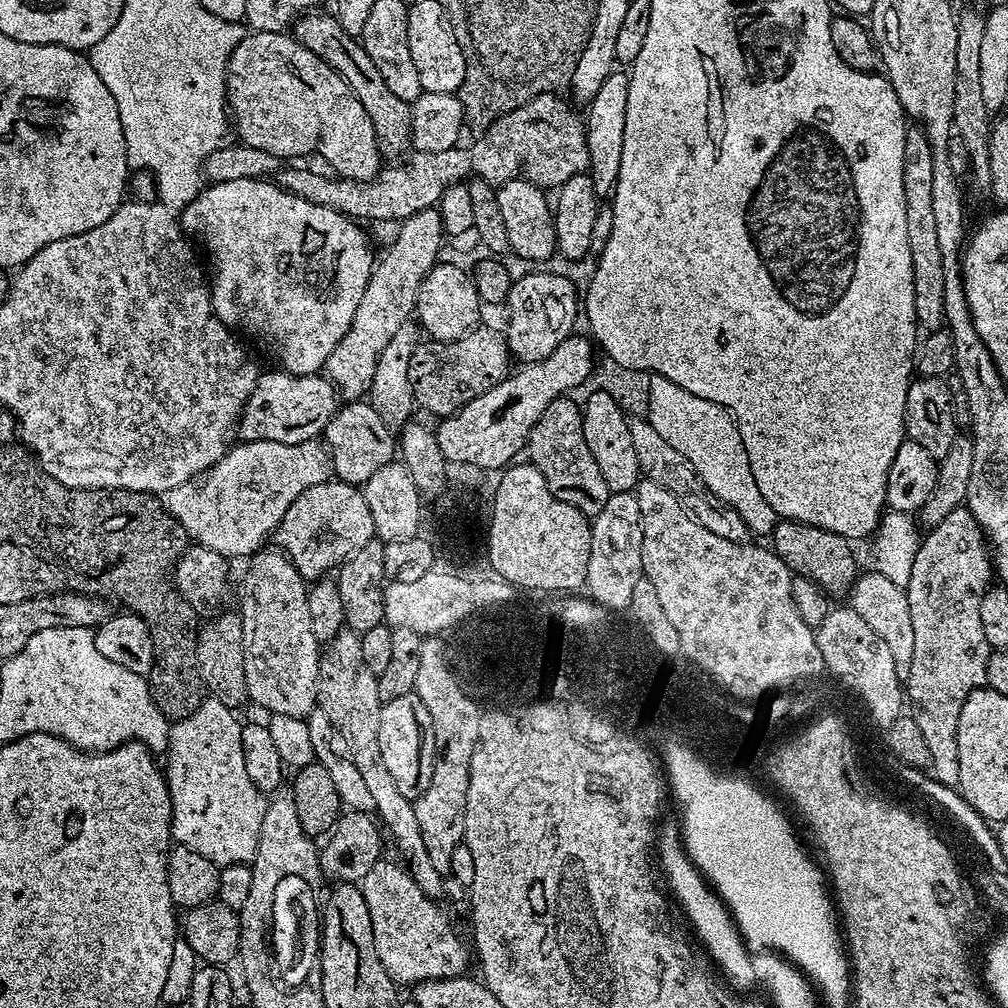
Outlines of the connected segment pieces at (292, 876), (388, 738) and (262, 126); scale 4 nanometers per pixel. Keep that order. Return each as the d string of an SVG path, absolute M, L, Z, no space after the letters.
M273 795L264 809L256 856L250 861L250 867L256 872L256 880L296 881L304 880L304 872L321 872L317 841L302 830L302 822L298 822L298 810L291 795L280 795Z
M411 695L381 703L378 714L378 750L382 766L386 766L390 778L394 778L398 794L402 794L410 801L423 794L426 786L430 786L432 777L434 760L431 755L424 756L424 736L426 740L426 728L422 723L417 701Z
M249 31L240 39L238 46L232 51L228 59L228 67L224 73L224 95L226 97L226 108L230 113L230 120L234 125L234 132L240 135L237 136L239 143L245 144L247 147L266 150L267 153L281 158L306 156L317 152L318 154L322 154L323 157L328 158L334 164L338 176L345 180L372 180L382 167L382 153L376 141L374 126L370 122L370 118L366 114L362 102L358 102L358 98L354 98L350 86L343 80L339 72L335 72L326 61L320 56L313 54L309 48L299 44L296 41L295 35L289 34L287 31Z

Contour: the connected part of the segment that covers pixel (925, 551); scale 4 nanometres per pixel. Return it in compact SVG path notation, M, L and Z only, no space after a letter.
M967 507L955 508L942 522L931 529L929 536L920 541L906 585L908 605L910 606L910 626L912 627L912 646L907 657L906 696L916 707L915 715L928 743L928 760L935 779L949 786L956 784L958 778L958 754L956 753L956 723L962 710L962 702L976 688L985 687L986 666L989 647L986 634L982 634L980 617L980 598L988 591L994 580L994 565L990 559L990 548L978 522L968 513Z

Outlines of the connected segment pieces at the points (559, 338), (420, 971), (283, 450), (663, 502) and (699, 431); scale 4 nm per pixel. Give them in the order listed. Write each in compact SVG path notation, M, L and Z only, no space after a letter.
M537 270L525 276L517 275L512 281L512 289L506 297L508 308L508 332L506 343L509 353L524 364L534 364L544 360L560 345L567 336L573 335L578 320L577 285L565 276Z
M382 858L366 870L358 887L362 898L366 898L366 910L370 910L374 950L393 983L415 986L427 980L463 976L469 971L469 949L466 944L464 949L455 926L440 909L441 905L419 889L411 872Z
M249 440L237 445L237 448L236 445L229 447L224 457L199 477L198 482L183 484L163 493L162 503L165 512L176 521L189 541L229 558L248 558L265 547L264 539L275 533L286 510L290 510L290 502L294 502L302 490L310 490L310 486L318 486L329 479L330 461L323 443L316 440L297 444Z
M641 479L640 483L634 489L635 496L638 500L639 509L641 510L641 526L642 526L642 548L641 548L641 570L643 579L650 582L650 586L654 590L654 594L658 598L658 606L662 610L662 614L666 618L666 622L670 622L670 626L676 632L676 642L679 651L688 660L696 656L696 660L700 661L709 672L713 672L728 684L728 687L741 696L747 698L749 702L756 702L759 696L767 697L769 694L775 693L777 690L787 689L787 684L792 684L795 680L808 680L816 671L824 668L824 659L818 650L816 635L811 627L808 627L802 616L798 612L798 608L794 604L794 598L791 596L791 584L794 577L792 571L777 558L776 553L771 547L764 546L759 548L753 542L745 542L735 544L724 538L718 538L716 534L710 534L710 530L703 528L693 516L689 516L684 511L684 507L678 502L678 498L674 498L672 494L667 492L662 486L658 486L654 482Z
M649 375L646 391L646 418L654 426L654 430L658 430L664 441L674 450L678 450L682 458L688 460L688 465L700 475L700 481L715 496L738 510L749 533L771 533L778 523L778 517L766 502L766 498L762 498L754 482L742 446L742 438L738 434L731 412L714 402L706 402L706 398L698 398L698 394L690 394L690 390L682 390L682 386L670 382L670 378L665 376Z

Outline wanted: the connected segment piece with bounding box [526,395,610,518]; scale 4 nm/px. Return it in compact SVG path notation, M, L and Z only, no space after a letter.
M562 395L542 410L542 416L534 422L528 435L526 456L542 474L554 498L577 508L585 517L593 518L602 510L610 493L602 478L602 470L598 470L598 462L594 462L594 454L590 454L586 446L581 405L568 399L572 398Z

